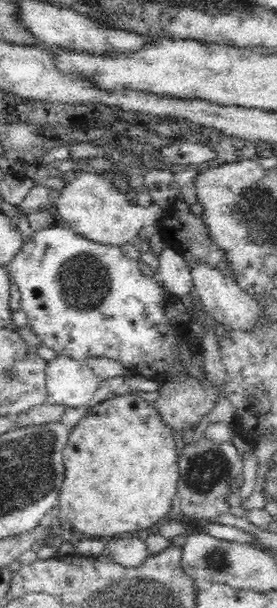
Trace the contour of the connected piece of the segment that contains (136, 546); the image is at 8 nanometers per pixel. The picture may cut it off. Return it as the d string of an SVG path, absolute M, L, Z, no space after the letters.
M137 536L123 537L117 540L109 540L105 543L106 551L113 559L125 567L143 566L151 554L147 550L147 544Z

